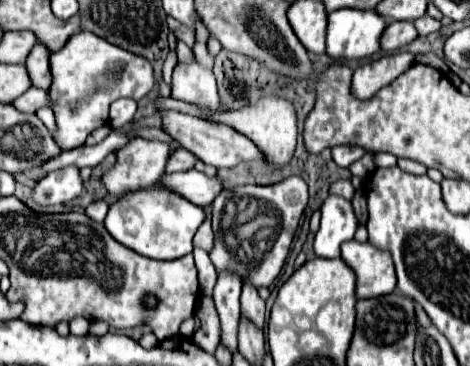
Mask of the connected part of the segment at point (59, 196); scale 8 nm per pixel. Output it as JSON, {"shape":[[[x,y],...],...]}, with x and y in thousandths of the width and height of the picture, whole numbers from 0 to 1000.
{"shape":[[[157,454],[106,470],[98,486],[89,486],[77,514],[68,519],[68,546],[85,563],[115,563],[115,557],[140,557],[157,546],[174,519],[174,492],[166,464]]]}

